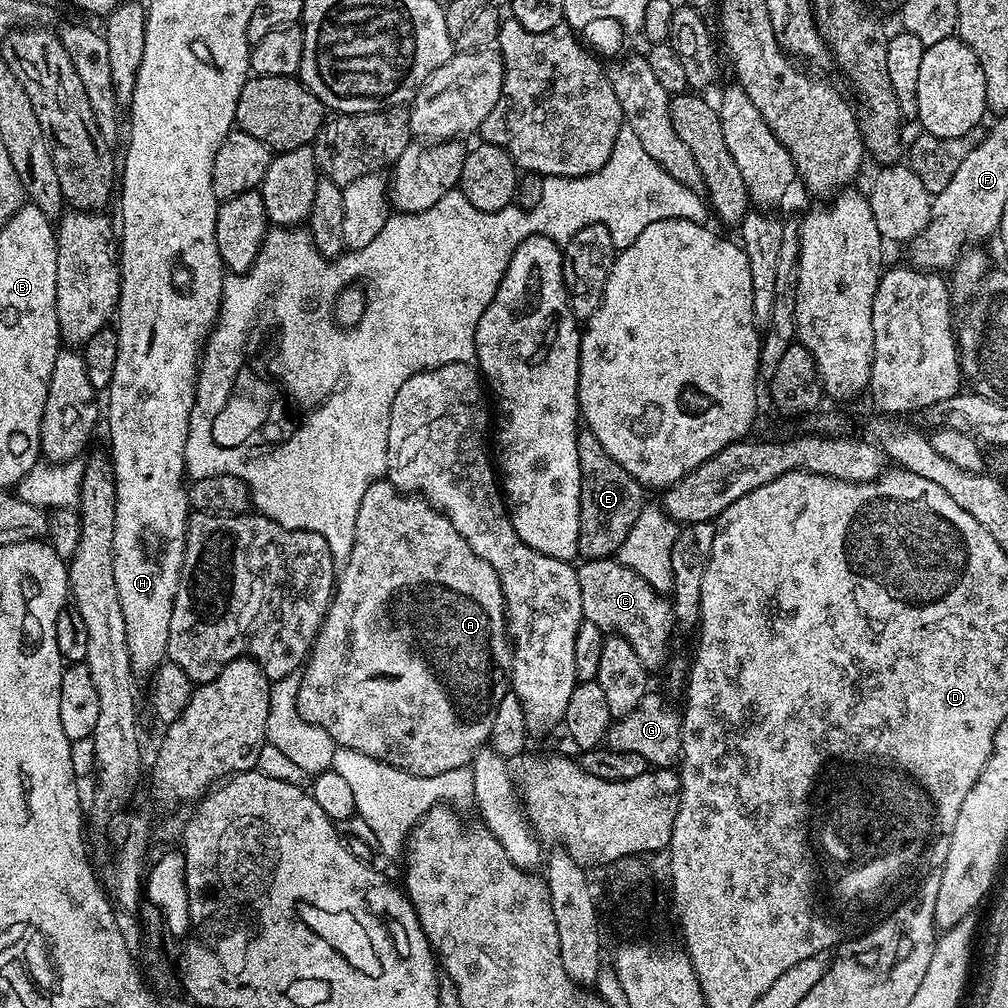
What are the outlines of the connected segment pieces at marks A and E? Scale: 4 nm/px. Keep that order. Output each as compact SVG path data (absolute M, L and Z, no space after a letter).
M386 478L373 482L370 486L370 490L366 490L366 495L362 498L362 506L358 506L358 522L354 522L354 546L350 550L350 558L342 566L342 571L338 576L338 583L334 589L332 605L328 609L327 616L324 618L324 625L320 628L320 633L316 636L316 642L313 645L311 653L306 663L303 665L302 673L304 672L304 676L301 675L299 677L300 685L298 686L297 694L297 714L306 722L321 727L322 730L326 730L326 734L330 736L336 746L349 748L350 750L358 750L370 758L381 760L390 766L394 766L398 770L409 772L415 776L437 776L438 774L446 774L450 770L469 767L472 763L472 759L476 757L477 752L491 741L492 731L494 730L494 714L498 714L498 702L502 702L502 698L510 691L512 661L512 641L508 638L508 615L504 612L502 582L498 582L498 574L494 574L494 566L490 566L490 562L478 558L478 554L474 554L474 550L470 550L466 538L462 538L462 534L458 534L458 530L454 530L450 518L443 516L442 513L432 504L428 503L423 496L401 492L399 488L394 487Z
M577 431L576 441L580 471L580 556L584 560L607 560L619 553L626 534L638 522L638 514L646 503L646 489L606 454L602 442L592 432Z

